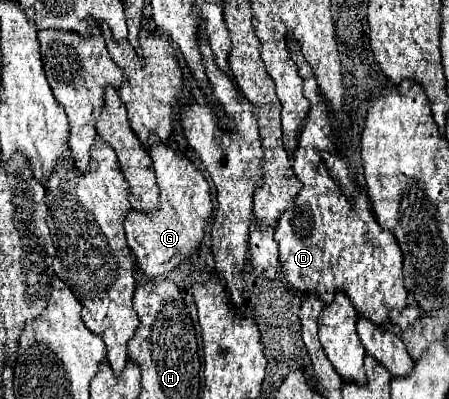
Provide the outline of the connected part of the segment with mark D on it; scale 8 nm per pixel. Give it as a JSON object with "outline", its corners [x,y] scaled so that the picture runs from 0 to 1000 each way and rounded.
{"outline":[[[650,98],[646,133],[677,198],[677,243],[690,253],[690,283],[682,313],[673,318],[664,373],[655,383],[659,398],[650,409],[650,424],[677,469],[655,499],[655,524],[624,544],[610,584],[610,599],[624,614],[628,684],[655,724],[704,739],[726,764],[744,754],[753,729],[766,729],[802,794],[824,799],[833,815],[860,815],[878,774],[891,779],[904,769],[909,734],[900,724],[891,619],[878,589],[837,559],[811,479],[793,479],[788,509],[775,509],[775,494],[762,489],[762,474],[735,444],[713,393],[713,378],[744,373],[726,253],[722,273],[708,273],[704,193],[690,183],[693,170],[664,108]]]}

